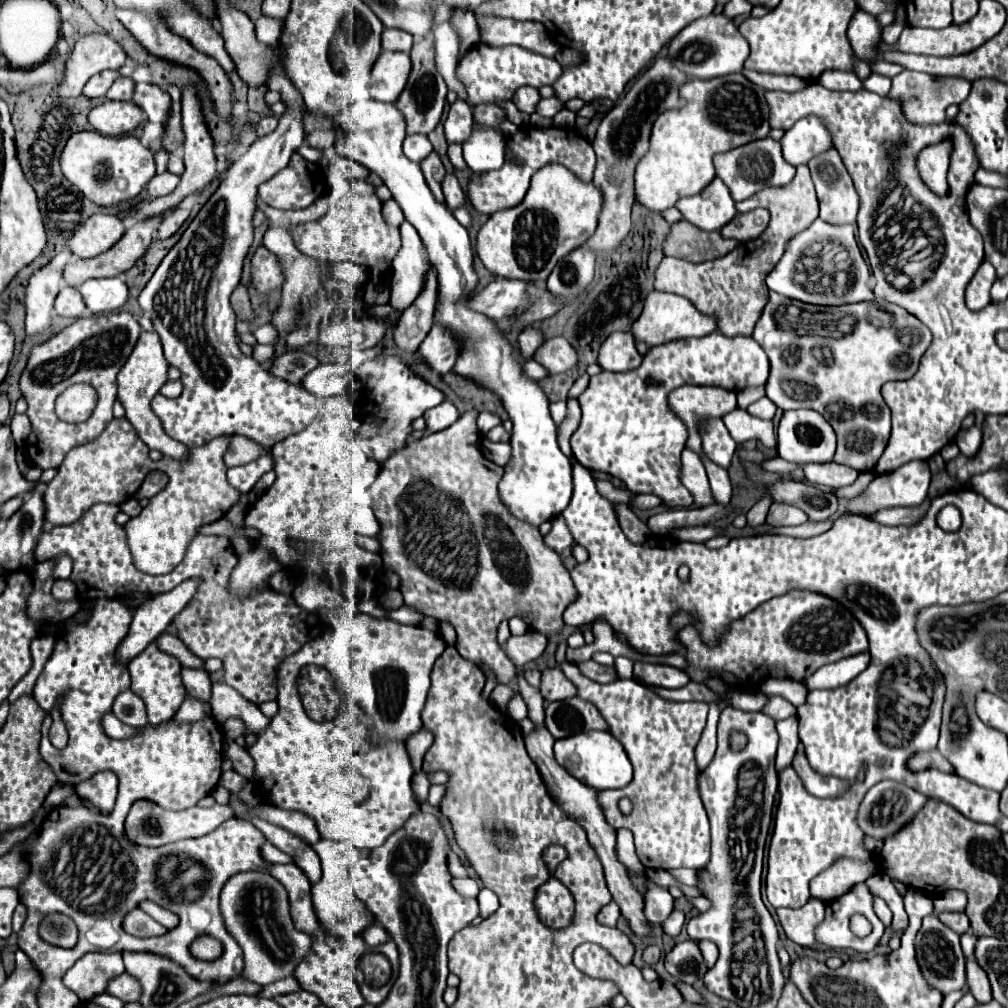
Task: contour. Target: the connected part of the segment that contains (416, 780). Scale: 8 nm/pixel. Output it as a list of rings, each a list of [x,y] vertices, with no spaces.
[[[418,772],[414,778],[412,778],[412,790],[416,792],[416,798],[418,802],[426,802],[428,798],[428,788],[430,788],[430,782],[426,778],[426,772]]]

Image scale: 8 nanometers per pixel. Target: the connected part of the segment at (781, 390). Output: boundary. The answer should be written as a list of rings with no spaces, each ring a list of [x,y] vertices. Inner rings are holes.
[[[770,292],[770,300],[768,304],[764,306],[764,312],[760,316],[760,320],[756,322],[756,330],[752,332],[752,338],[756,338],[756,342],[764,348],[764,352],[768,354],[768,360],[770,360],[770,376],[768,376],[768,382],[766,382],[766,394],[768,398],[780,408],[780,410],[790,410],[790,408],[812,408],[816,412],[820,412],[822,416],[828,418],[828,422],[832,424],[836,436],[838,436],[838,448],[836,448],[836,454],[834,454],[834,462],[844,462],[846,466],[852,466],[860,472],[866,472],[866,470],[874,470],[880,454],[884,452],[886,448],[886,436],[890,434],[890,408],[884,404],[884,398],[880,394],[880,388],[884,382],[888,380],[904,380],[904,376],[914,376],[916,370],[918,370],[918,362],[922,358],[922,354],[926,352],[928,348],[928,328],[924,324],[920,324],[920,320],[912,314],[908,314],[904,308],[896,306],[896,304],[890,304],[890,302],[860,302],[860,304],[848,304],[850,306],[850,316],[856,318],[854,322],[854,328],[848,336],[844,338],[824,338],[824,336],[798,336],[794,332],[786,332],[786,330],[780,330],[776,326],[778,320],[774,320],[774,314],[780,310],[782,314],[782,308],[788,304],[788,298],[776,294],[776,292]]]

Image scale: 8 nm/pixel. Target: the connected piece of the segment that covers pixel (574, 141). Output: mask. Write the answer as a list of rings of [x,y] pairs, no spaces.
[[[520,126],[516,134],[508,136],[508,154],[510,154],[510,160],[504,160],[502,168],[482,172],[482,174],[472,174],[466,196],[476,212],[492,216],[494,212],[508,210],[508,208],[514,208],[516,204],[520,204],[528,192],[532,174],[550,162],[566,166],[568,170],[574,172],[576,178],[580,178],[584,182],[592,180],[594,164],[596,164],[592,144],[586,138],[582,138],[574,128]]]

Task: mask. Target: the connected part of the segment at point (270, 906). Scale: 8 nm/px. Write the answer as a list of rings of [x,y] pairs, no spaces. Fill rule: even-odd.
[[[244,872],[232,876],[222,890],[220,908],[228,932],[242,946],[244,953],[242,978],[250,982],[266,986],[280,978],[286,978],[294,972],[300,960],[310,952],[314,938],[294,928],[288,912],[286,890],[278,880],[274,880],[268,874]],[[236,922],[244,922],[244,926],[236,926]]]

